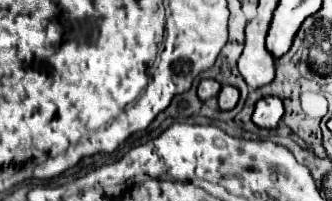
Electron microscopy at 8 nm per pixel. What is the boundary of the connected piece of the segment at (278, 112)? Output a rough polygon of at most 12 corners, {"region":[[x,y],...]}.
{"region":[[278,97],[256,103],[252,121],[276,129],[284,115]]}

